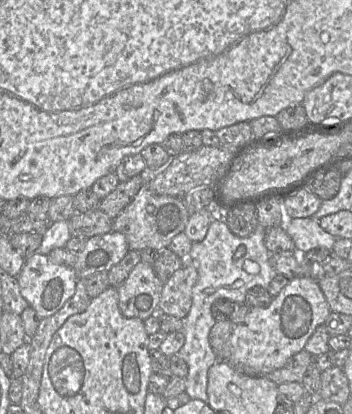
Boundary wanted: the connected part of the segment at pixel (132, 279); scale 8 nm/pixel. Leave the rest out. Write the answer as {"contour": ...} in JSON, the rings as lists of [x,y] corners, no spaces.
{"contour":[[[140,261],[117,287],[121,313],[127,318],[145,321],[156,312],[163,283],[152,265]]]}

